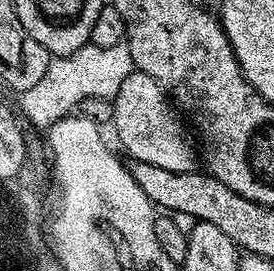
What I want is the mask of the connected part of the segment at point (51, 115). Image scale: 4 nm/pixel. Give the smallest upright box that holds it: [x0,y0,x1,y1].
[22,41,134,130]

